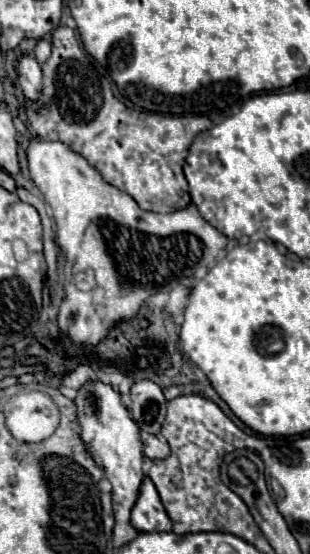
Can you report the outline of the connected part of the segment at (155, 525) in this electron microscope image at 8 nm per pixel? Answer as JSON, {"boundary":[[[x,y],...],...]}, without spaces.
{"boundary":[[[144,476],[142,480],[140,494],[132,508],[130,522],[138,532],[170,532],[172,530],[172,522],[160,502],[154,482],[148,476]]]}

